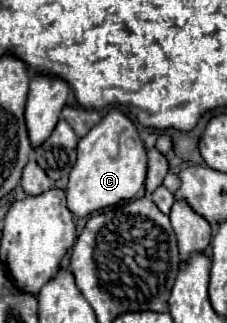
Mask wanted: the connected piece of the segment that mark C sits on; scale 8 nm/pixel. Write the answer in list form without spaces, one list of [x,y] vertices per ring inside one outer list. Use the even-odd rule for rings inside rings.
[[[112,109],[96,127],[90,129],[86,137],[78,141],[78,159],[74,169],[70,171],[66,187],[70,213],[78,219],[84,219],[94,211],[136,197],[144,187],[146,163],[146,149],[138,137],[134,123],[118,109]]]

